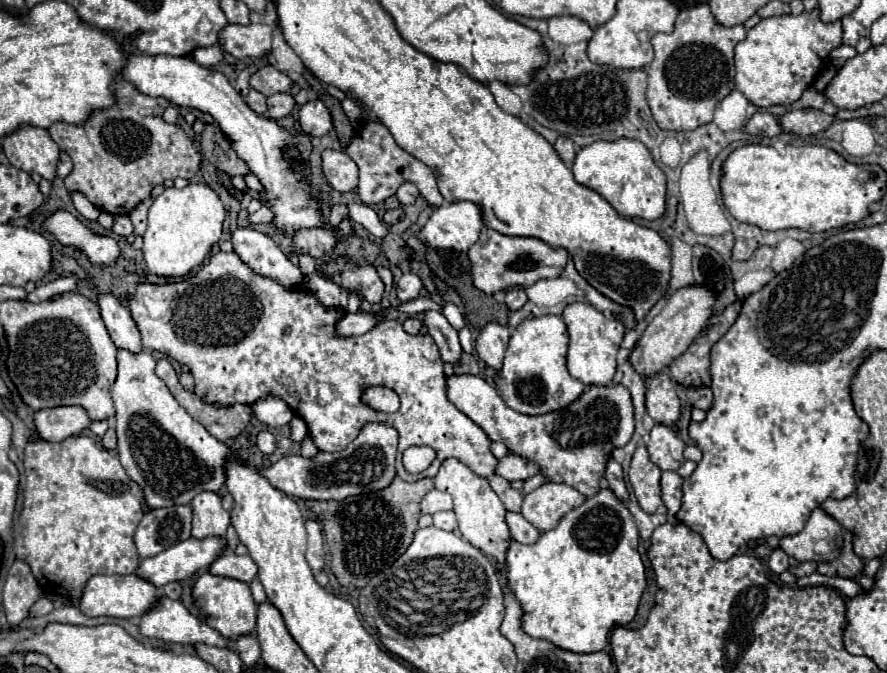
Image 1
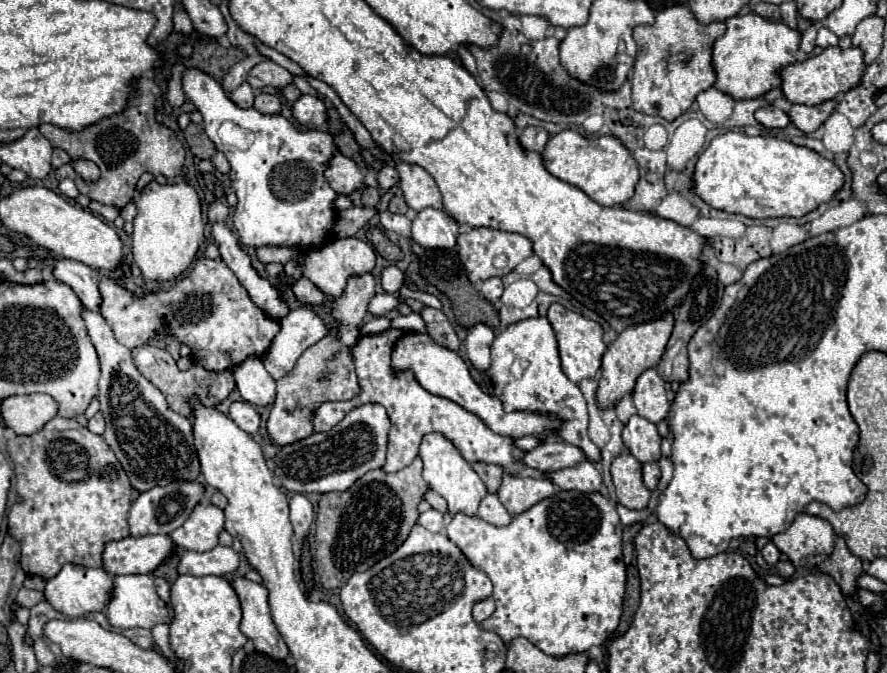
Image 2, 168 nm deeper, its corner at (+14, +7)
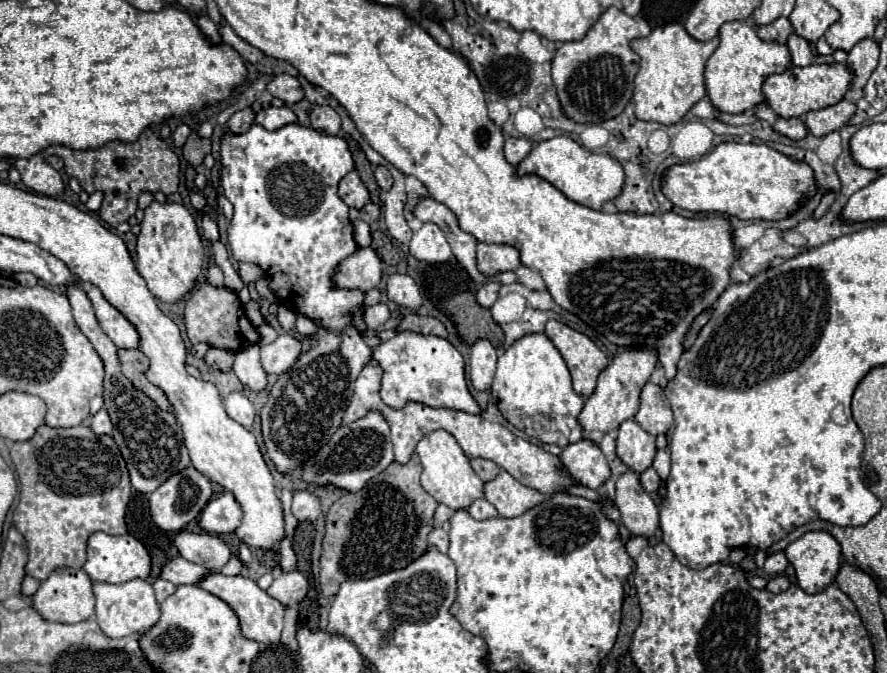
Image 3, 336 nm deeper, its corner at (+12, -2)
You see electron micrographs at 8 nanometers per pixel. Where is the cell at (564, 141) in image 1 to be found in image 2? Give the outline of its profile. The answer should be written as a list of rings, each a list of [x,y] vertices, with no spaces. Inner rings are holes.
[[[530,126],[530,128],[522,130],[522,134],[520,134],[520,144],[526,150],[542,152],[546,148],[548,140],[550,140],[550,134],[544,128],[538,128],[538,126]]]

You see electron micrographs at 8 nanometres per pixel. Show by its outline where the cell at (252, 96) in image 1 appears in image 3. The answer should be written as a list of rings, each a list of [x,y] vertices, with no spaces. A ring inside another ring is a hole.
[[[242,109],[242,111],[234,113],[234,115],[228,119],[226,127],[228,127],[230,133],[246,133],[252,123],[254,123],[254,113],[252,113],[252,109]]]

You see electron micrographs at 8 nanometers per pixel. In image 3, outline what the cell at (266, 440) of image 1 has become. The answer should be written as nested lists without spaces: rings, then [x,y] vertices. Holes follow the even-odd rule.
[[[234,391],[230,393],[226,399],[224,399],[224,407],[226,407],[226,413],[236,421],[240,423],[242,427],[246,429],[252,429],[252,421],[254,421],[254,405],[250,403],[250,399],[240,393],[240,391]]]

